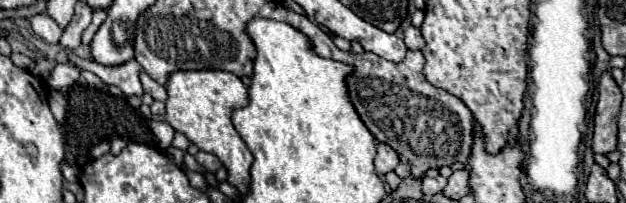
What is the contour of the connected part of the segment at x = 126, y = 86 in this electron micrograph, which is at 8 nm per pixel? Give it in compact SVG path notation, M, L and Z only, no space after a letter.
M70 55L70 61L78 67L82 67L82 69L88 69L88 71L96 73L106 85L116 85L126 97L132 97L132 95L142 97L142 93L144 93L142 85L140 85L140 79L138 79L142 67L138 65L136 59L132 59L128 63L122 63L118 67L104 67L104 65L98 65L98 63L90 61L90 59L84 61L76 55Z

